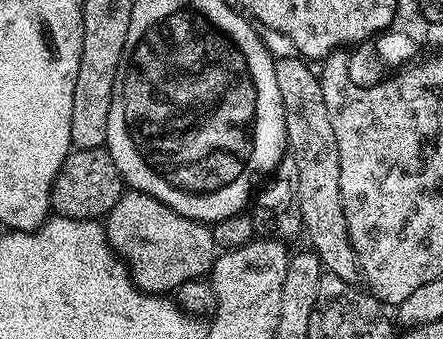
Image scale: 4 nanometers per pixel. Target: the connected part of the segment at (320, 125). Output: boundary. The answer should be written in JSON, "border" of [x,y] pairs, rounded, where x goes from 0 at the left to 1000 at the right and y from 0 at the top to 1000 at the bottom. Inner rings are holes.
{"border":[[[628,165],[616,183],[621,245],[630,245],[630,280],[639,304],[643,342],[643,398],[648,451],[664,463],[675,493],[675,552],[679,658],[686,696],[698,696],[704,743],[722,764],[734,805],[754,805],[765,823],[804,832],[810,817],[806,755],[792,729],[783,693],[783,646],[774,634],[774,587],[765,563],[765,434],[756,422],[756,386],[747,375],[747,348],[738,342],[738,304],[729,304],[725,233],[713,212],[698,206],[700,183],[677,165]]]}

